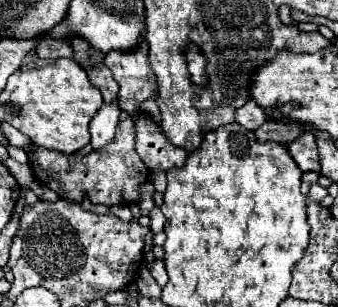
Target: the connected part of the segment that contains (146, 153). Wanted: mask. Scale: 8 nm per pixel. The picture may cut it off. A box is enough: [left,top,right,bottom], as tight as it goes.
[135,113,187,171]

